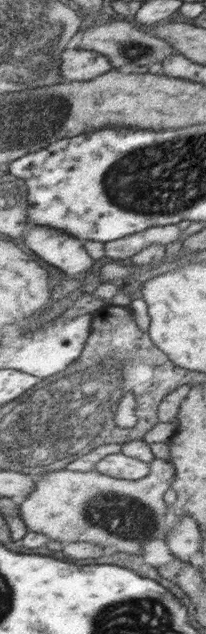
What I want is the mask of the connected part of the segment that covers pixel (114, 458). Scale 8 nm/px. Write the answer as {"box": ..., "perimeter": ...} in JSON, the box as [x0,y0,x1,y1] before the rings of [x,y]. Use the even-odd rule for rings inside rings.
{"box":[96,452,152,481],"perimeter":[[[121,452],[108,455],[99,461],[96,470],[111,477],[139,481],[150,474],[152,462],[132,458]]]}

